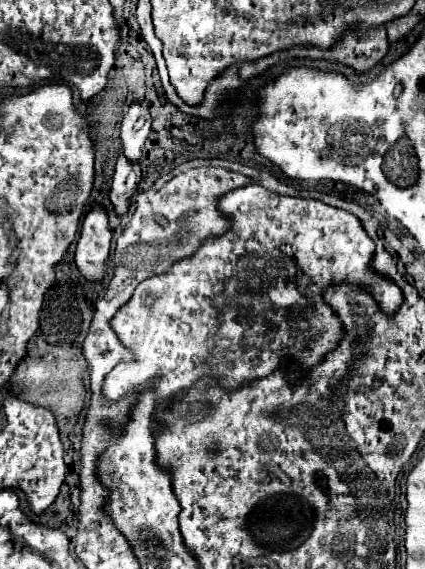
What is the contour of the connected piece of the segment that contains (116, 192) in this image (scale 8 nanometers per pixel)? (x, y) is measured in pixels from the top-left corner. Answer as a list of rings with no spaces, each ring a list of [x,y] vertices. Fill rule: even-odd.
[[[121,151],[115,163],[115,173],[111,181],[111,203],[115,205],[115,213],[123,215],[129,209],[129,197],[135,193],[135,185],[141,179],[141,165],[129,163],[127,155]]]

